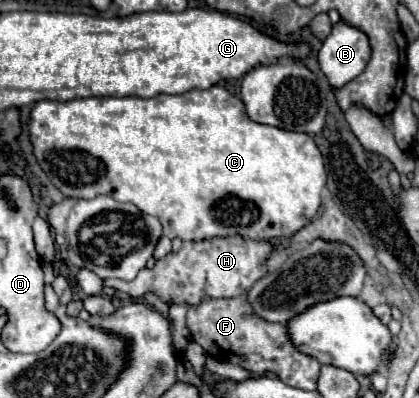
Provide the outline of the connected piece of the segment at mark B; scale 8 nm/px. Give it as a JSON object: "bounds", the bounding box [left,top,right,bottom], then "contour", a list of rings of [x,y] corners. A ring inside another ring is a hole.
{"bounds":[318,20,372,88],"contour":[[[340,20],[332,26],[330,36],[322,42],[318,62],[330,86],[342,88],[364,72],[370,54],[372,48],[368,36],[362,30]]]}

